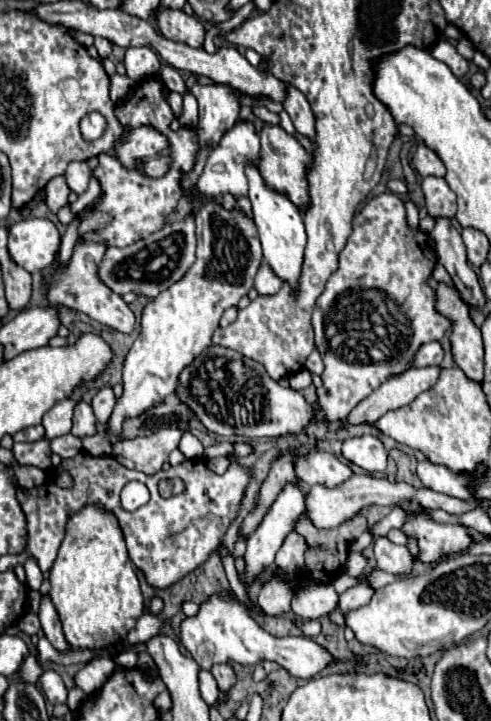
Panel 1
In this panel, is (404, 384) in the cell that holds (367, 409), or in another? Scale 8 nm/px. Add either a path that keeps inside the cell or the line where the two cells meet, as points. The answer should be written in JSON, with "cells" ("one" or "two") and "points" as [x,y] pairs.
{"cells":"one","points":[[383,395]]}

